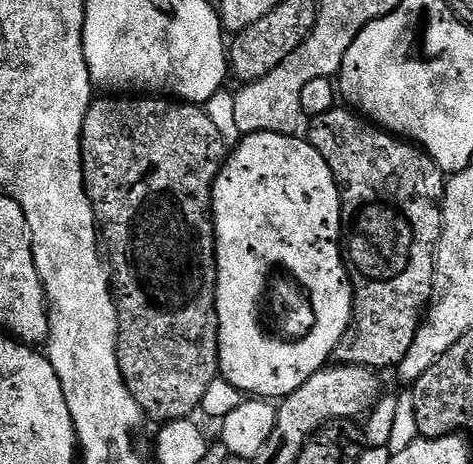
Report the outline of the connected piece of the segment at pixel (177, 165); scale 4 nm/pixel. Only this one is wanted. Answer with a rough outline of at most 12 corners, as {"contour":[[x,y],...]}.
{"contour":[[99,96],[83,187],[148,419],[219,374],[199,104]]}

